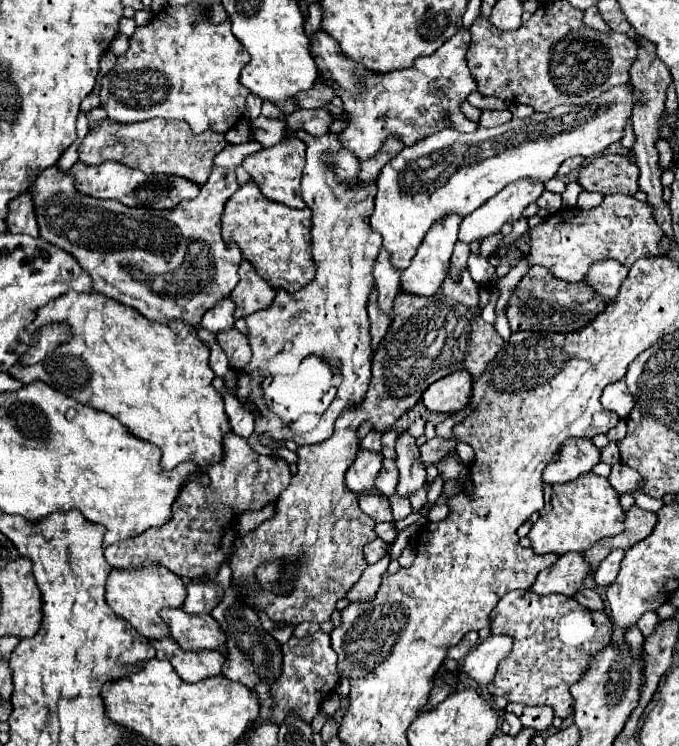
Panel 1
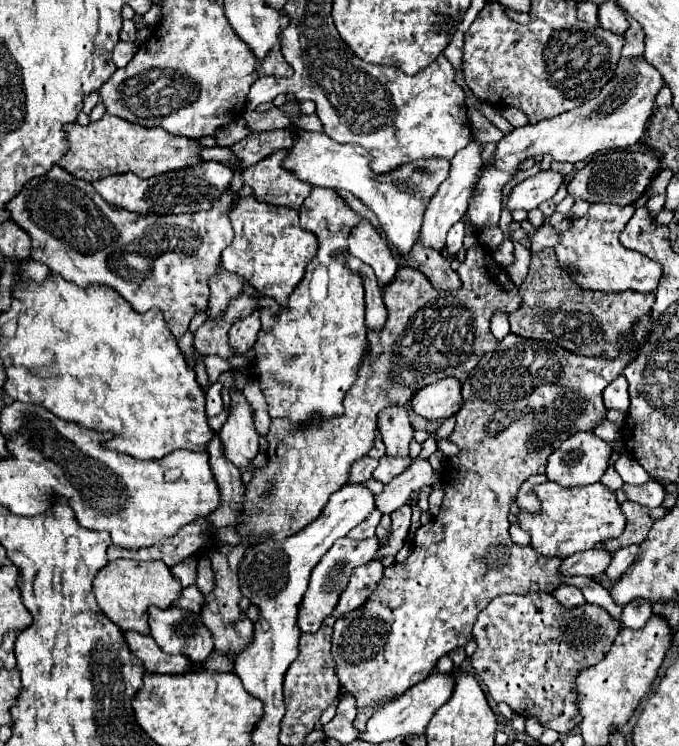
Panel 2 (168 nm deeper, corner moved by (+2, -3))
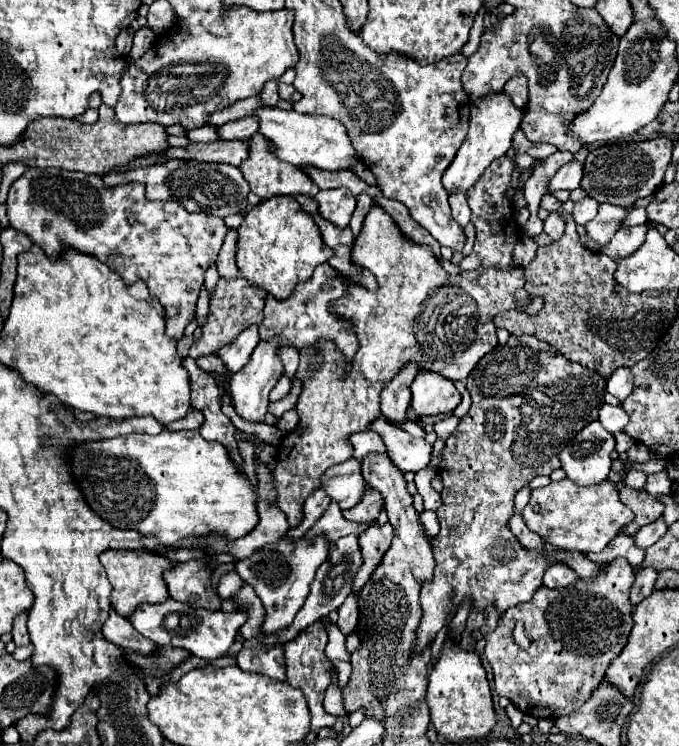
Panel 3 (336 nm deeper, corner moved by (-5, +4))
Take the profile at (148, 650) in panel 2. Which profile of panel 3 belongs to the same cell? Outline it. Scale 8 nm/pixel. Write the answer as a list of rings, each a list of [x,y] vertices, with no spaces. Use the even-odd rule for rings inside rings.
[[[110,611],[110,617],[108,621],[104,623],[102,627],[102,633],[104,637],[108,637],[112,643],[124,647],[124,649],[130,649],[130,651],[136,651],[136,653],[142,653],[142,655],[150,655],[154,651],[158,651],[156,643],[148,641],[144,635],[140,635],[134,625],[126,619],[126,617],[120,617],[116,611]]]

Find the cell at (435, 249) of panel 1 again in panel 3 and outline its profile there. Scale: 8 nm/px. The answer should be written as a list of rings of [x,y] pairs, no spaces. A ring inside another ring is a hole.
[[[492,93],[488,97],[476,99],[472,103],[472,109],[470,109],[468,135],[466,135],[462,147],[458,149],[454,161],[450,163],[450,167],[444,171],[444,177],[442,177],[444,189],[448,193],[458,193],[458,191],[468,193],[476,185],[476,181],[480,179],[484,169],[492,161],[496,161],[508,153],[508,149],[512,147],[512,135],[520,127],[520,121],[522,121],[522,111],[516,109],[510,95]]]

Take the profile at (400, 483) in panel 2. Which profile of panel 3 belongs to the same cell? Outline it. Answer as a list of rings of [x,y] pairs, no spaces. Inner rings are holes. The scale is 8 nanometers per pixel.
[[[366,489],[360,503],[354,505],[352,509],[342,511],[342,515],[348,521],[372,521],[380,515],[382,507],[384,507],[382,493],[378,489]]]

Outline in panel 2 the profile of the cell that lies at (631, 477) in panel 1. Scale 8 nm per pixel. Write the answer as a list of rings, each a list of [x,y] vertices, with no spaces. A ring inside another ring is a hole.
[[[647,482],[643,486],[623,484],[623,490],[627,492],[629,500],[635,500],[643,506],[659,506],[663,502],[663,488],[657,482]]]

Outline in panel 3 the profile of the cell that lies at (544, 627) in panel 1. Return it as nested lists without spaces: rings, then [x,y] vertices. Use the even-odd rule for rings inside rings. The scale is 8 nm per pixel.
[[[612,561],[604,565],[604,569],[606,569],[604,575],[594,579],[578,579],[576,585],[564,589],[548,589],[542,585],[540,589],[536,589],[530,601],[508,609],[500,617],[498,627],[484,635],[486,639],[484,655],[494,673],[496,693],[508,697],[522,713],[546,719],[558,719],[566,713],[574,713],[576,709],[580,709],[580,705],[584,705],[592,697],[594,689],[604,679],[604,669],[624,649],[632,629],[632,605],[628,597],[634,583],[634,569],[626,561]],[[518,619],[524,621],[524,631],[526,637],[530,639],[528,649],[522,649],[514,641],[512,633]]]

